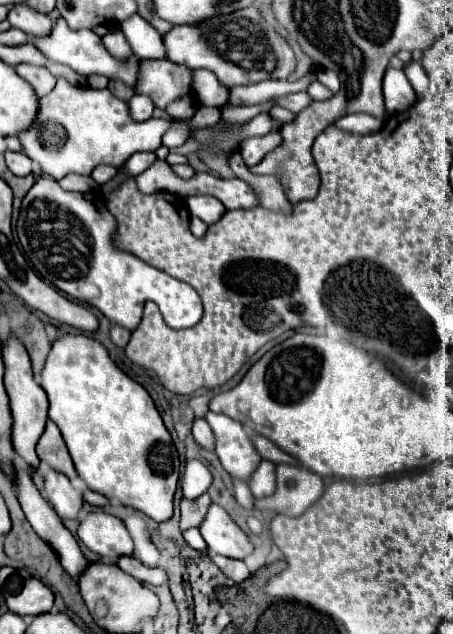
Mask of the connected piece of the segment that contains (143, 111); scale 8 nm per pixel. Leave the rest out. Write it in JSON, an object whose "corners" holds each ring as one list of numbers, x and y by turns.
{"corners":[[135,94,131,100,129,100,129,108,131,108,131,116,133,120,147,120,151,118,151,112,153,112,153,100,149,96,143,96,143,94]]}

